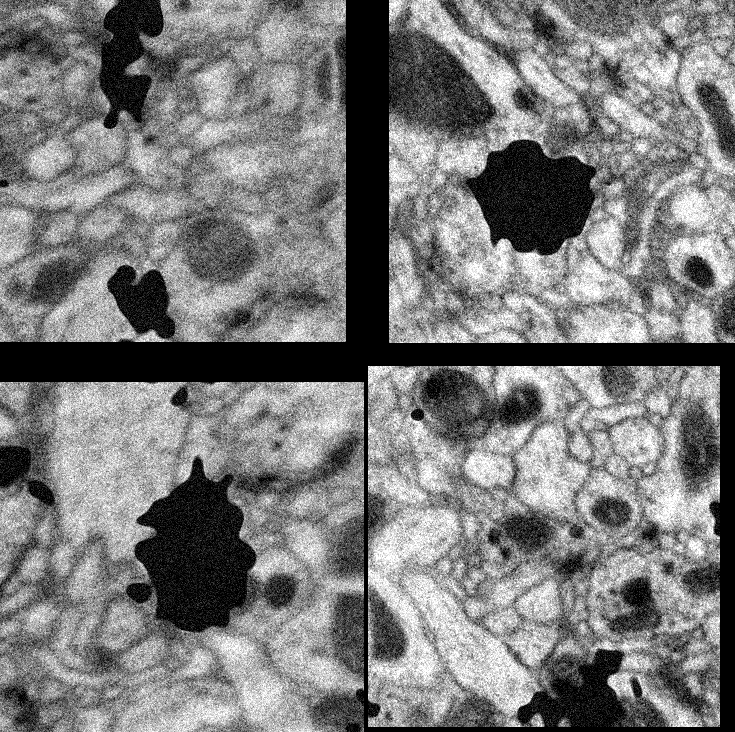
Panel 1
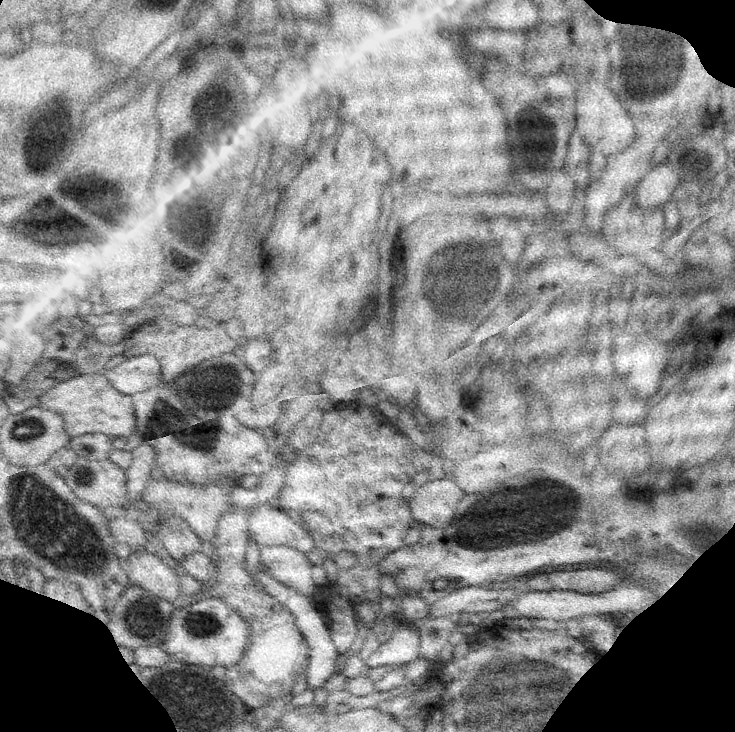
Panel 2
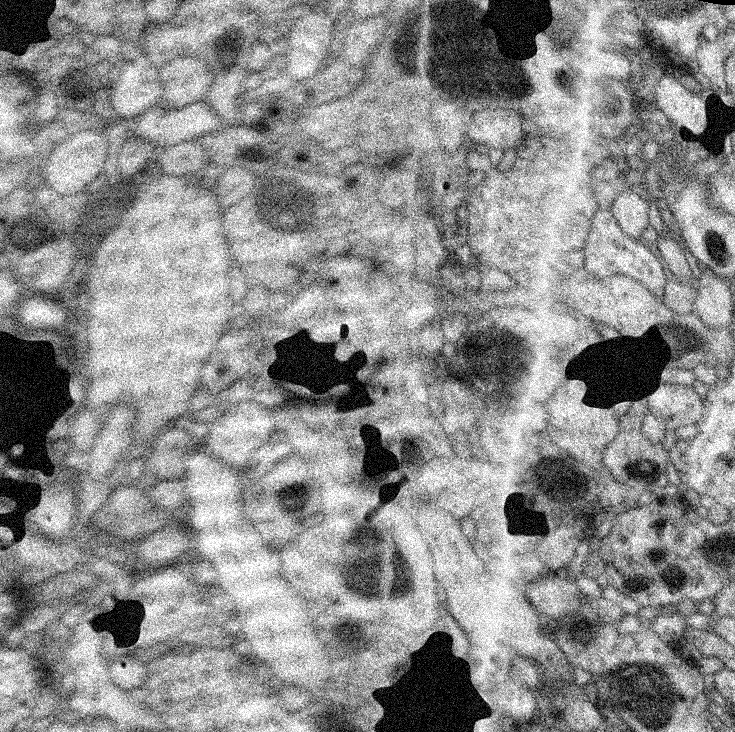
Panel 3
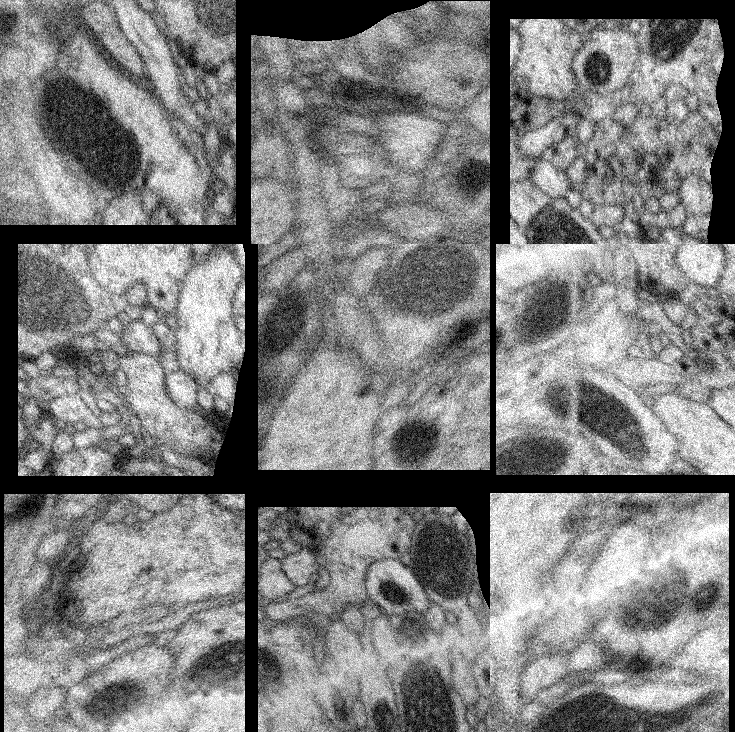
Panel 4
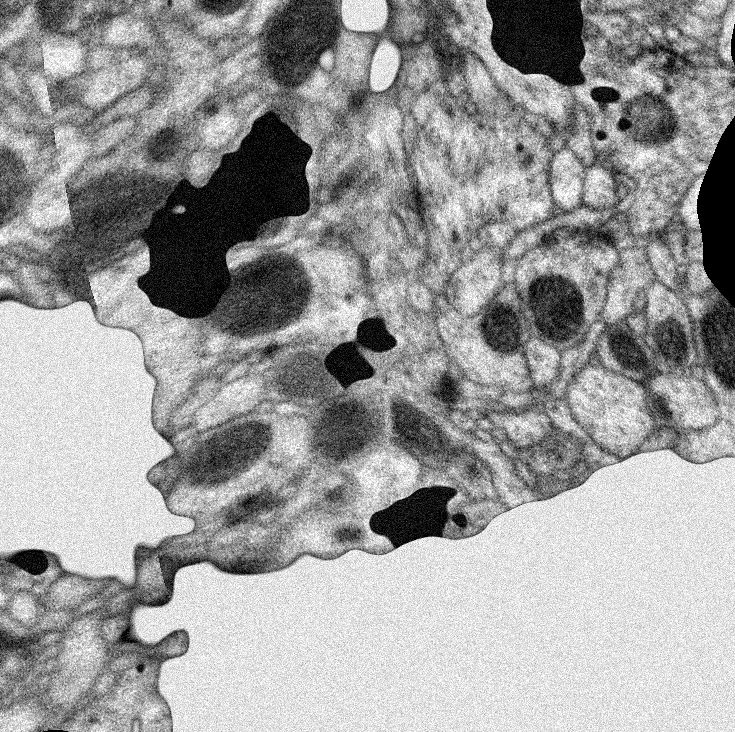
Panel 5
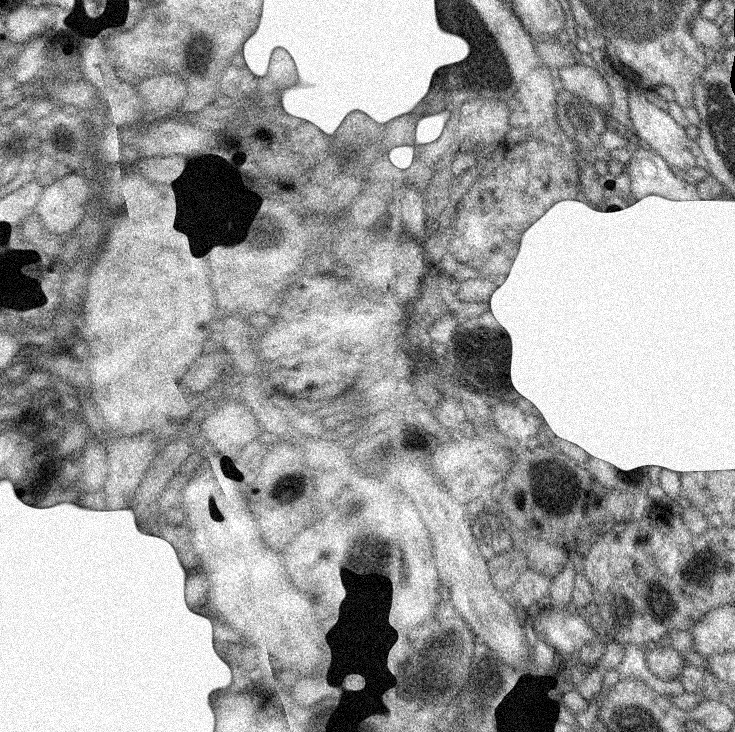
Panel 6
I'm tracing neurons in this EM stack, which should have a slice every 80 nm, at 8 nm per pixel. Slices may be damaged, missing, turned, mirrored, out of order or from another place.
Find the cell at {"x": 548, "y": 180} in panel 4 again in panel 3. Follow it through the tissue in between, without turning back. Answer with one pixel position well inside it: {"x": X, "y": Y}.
{"x": 558, "y": 549}

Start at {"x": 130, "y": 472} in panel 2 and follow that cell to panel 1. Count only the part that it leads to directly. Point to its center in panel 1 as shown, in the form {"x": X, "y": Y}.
{"x": 597, "y": 419}

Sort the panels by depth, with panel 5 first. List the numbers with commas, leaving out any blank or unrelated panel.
5, 4, 2, 1, 3, 6

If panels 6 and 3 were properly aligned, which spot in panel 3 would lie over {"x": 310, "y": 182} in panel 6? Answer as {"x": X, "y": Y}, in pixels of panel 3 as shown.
{"x": 332, "y": 162}

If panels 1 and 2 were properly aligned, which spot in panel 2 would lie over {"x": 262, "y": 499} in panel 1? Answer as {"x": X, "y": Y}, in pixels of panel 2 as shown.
{"x": 289, "y": 174}

